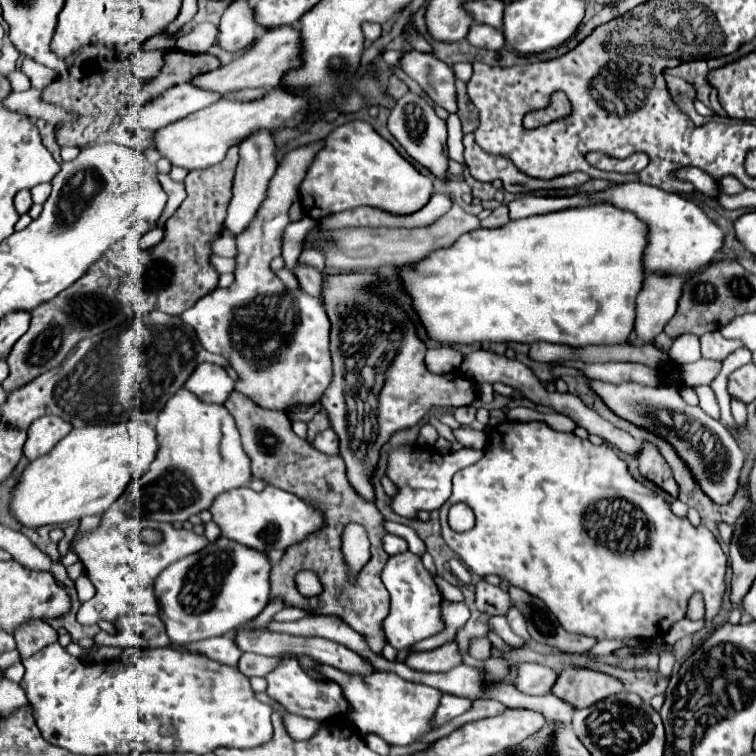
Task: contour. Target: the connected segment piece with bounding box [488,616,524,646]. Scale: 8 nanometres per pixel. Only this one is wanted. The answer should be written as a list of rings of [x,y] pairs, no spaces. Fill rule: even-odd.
[[[490,616],[488,618],[488,628],[490,628],[490,632],[500,634],[500,638],[506,644],[510,644],[510,646],[522,646],[524,644],[524,640],[520,636],[512,634],[512,630],[510,630],[510,626],[508,626],[508,622],[506,622],[504,616]]]

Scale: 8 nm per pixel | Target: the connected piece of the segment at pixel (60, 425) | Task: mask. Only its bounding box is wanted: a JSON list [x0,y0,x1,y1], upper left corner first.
[24,416,72,460]

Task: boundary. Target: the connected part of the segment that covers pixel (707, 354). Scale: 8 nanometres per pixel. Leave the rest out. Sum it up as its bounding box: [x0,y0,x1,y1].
[700,330,740,360]

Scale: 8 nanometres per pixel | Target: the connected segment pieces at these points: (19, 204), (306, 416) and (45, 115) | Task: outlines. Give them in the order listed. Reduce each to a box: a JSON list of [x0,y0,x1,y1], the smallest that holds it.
[[14,188,32,214],[288,400,322,422],[4,88,74,124]]

